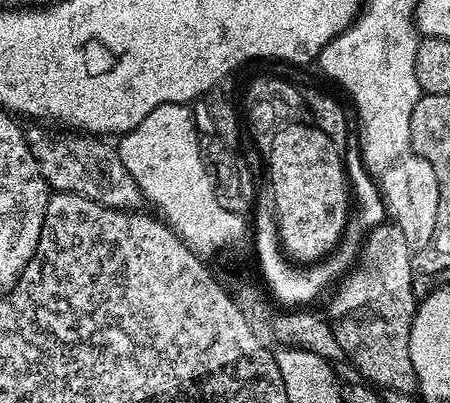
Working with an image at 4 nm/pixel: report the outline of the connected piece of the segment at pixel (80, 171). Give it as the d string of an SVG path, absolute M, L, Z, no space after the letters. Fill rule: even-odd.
M38 125L27 128L25 137L42 177L53 192L78 194L111 209L118 209L118 203L126 203L134 195L140 195L140 188L127 176L119 150L113 144L94 135L66 135L68 137L62 141L49 138L41 129Z

